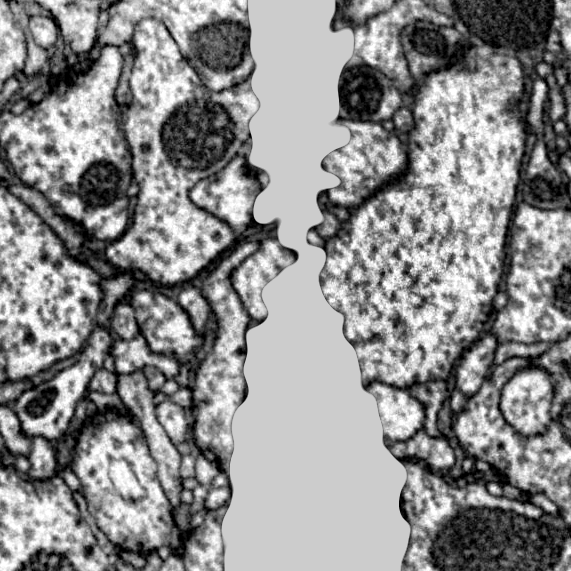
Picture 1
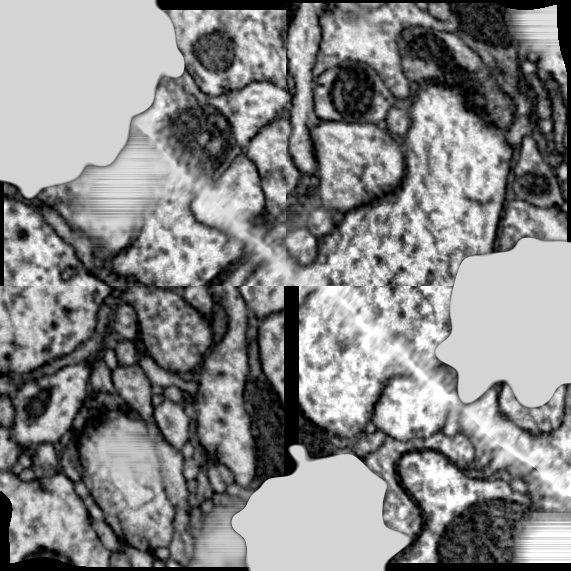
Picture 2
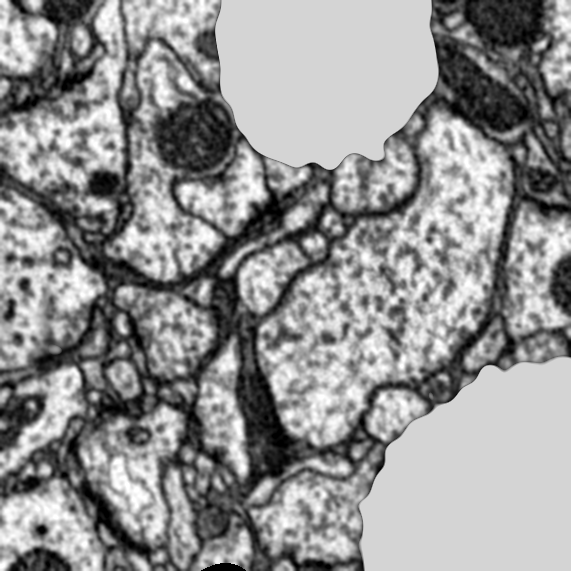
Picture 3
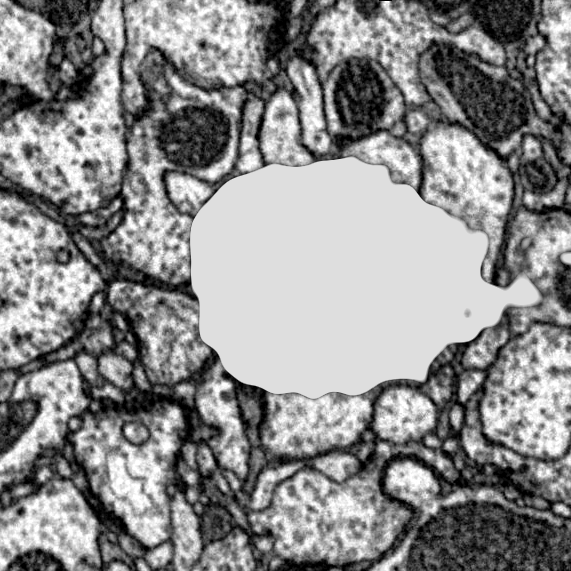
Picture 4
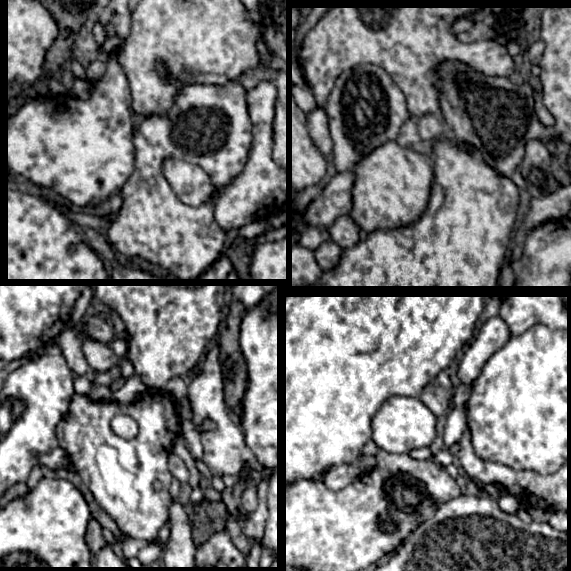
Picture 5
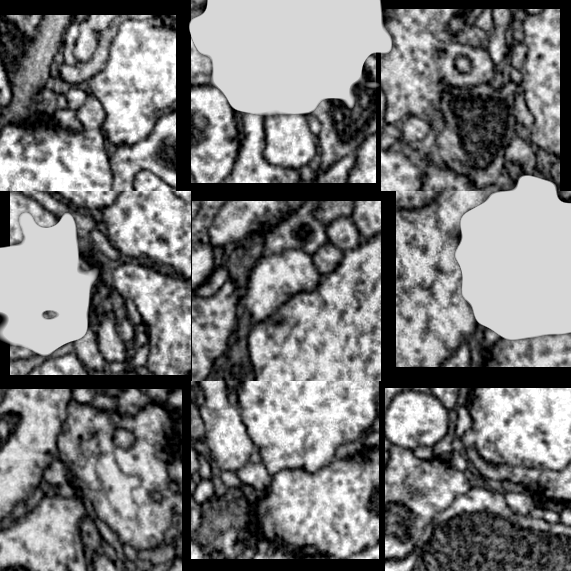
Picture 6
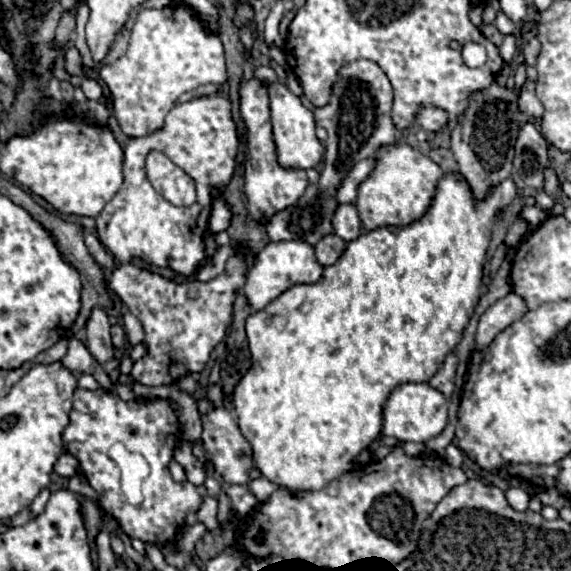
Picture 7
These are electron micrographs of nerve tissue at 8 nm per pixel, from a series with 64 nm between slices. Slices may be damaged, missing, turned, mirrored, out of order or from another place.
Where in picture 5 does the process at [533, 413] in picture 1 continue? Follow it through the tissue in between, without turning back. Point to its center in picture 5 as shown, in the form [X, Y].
[530, 409]

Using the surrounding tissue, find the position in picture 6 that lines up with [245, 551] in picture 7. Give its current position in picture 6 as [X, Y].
[243, 538]

